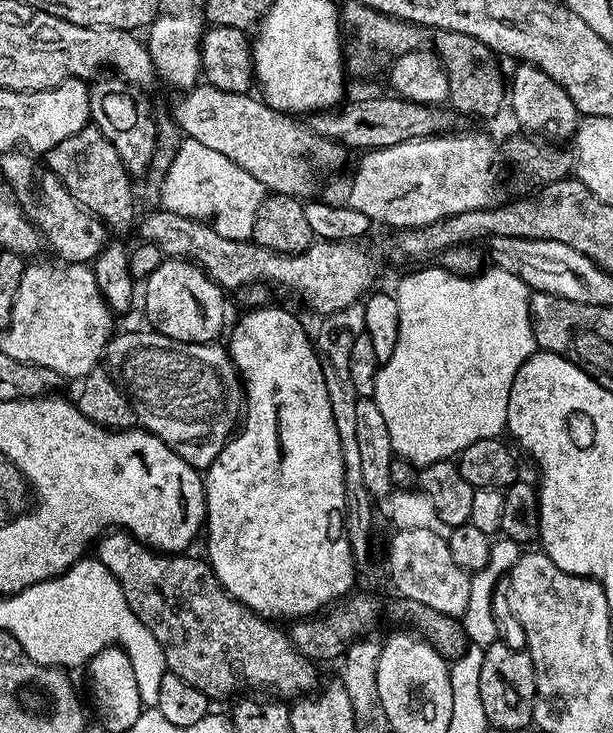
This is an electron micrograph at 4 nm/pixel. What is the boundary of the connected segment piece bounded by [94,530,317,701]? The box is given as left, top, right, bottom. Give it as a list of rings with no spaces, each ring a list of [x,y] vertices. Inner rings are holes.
[[[123,530],[105,532],[94,545],[95,559],[100,560],[102,566],[110,570],[110,574],[114,574],[132,613],[146,626],[146,630],[150,630],[150,634],[154,634],[154,638],[158,638],[158,646],[162,646],[168,671],[182,678],[182,682],[190,682],[194,690],[202,690],[202,694],[213,701],[243,693],[244,684],[252,687],[249,689],[263,690],[280,698],[299,698],[311,693],[317,687],[317,665],[297,650],[289,633],[279,632],[276,629],[279,627],[273,621],[259,616],[234,599],[220,585],[207,559],[195,560],[188,555],[192,554],[157,552]]]

